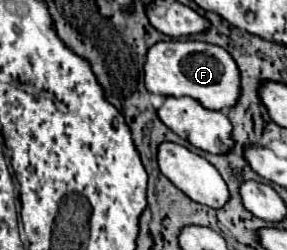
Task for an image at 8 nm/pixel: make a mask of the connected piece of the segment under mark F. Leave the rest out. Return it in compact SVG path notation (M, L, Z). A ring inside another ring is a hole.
M170 40L156 42L146 52L144 62L144 84L148 92L160 96L190 96L196 98L202 106L212 110L226 110L238 98L238 68L232 56L214 44L196 42L196 40Z

